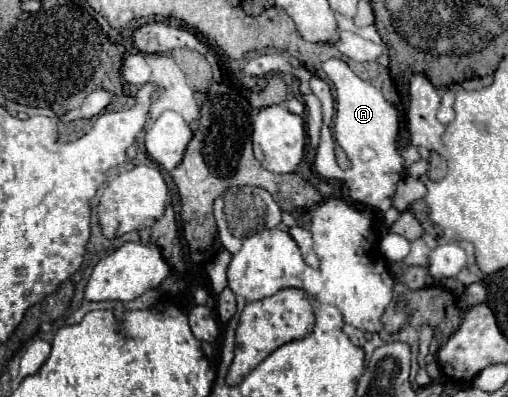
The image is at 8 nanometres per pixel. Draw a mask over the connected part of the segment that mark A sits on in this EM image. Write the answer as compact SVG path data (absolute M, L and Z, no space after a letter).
M329 58L321 64L321 68L335 86L337 114L333 121L333 134L337 143L335 144L335 140L331 136L331 128L329 128L331 118L333 118L333 96L331 96L329 84L325 80L321 80L319 76L311 76L311 80L309 80L311 90L323 104L323 128L321 128L321 140L319 140L317 158L315 158L315 170L323 178L343 180L349 188L351 200L355 200L363 206L369 206L373 210L385 212L387 208L393 206L397 182L405 174L403 158L397 152L398 110L385 100L381 90L377 90L371 82L361 80L347 66L347 62L343 62L339 58Z

